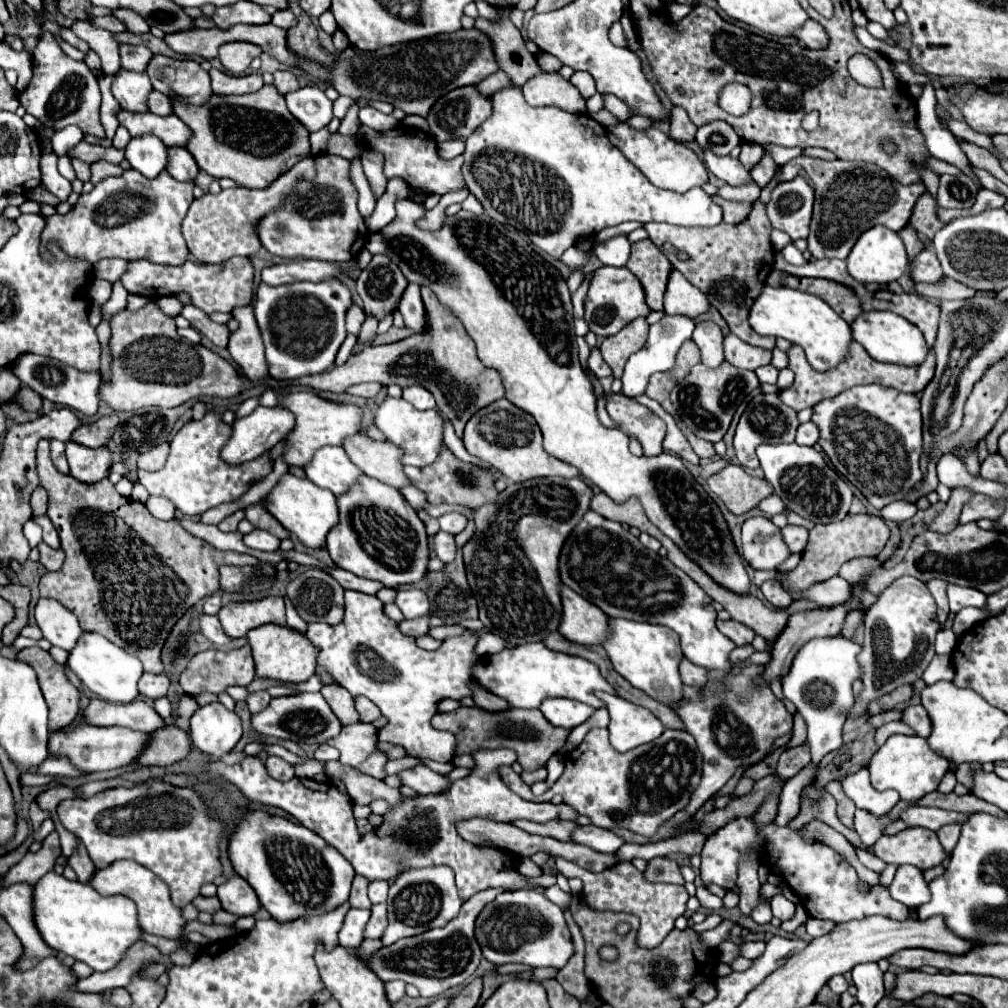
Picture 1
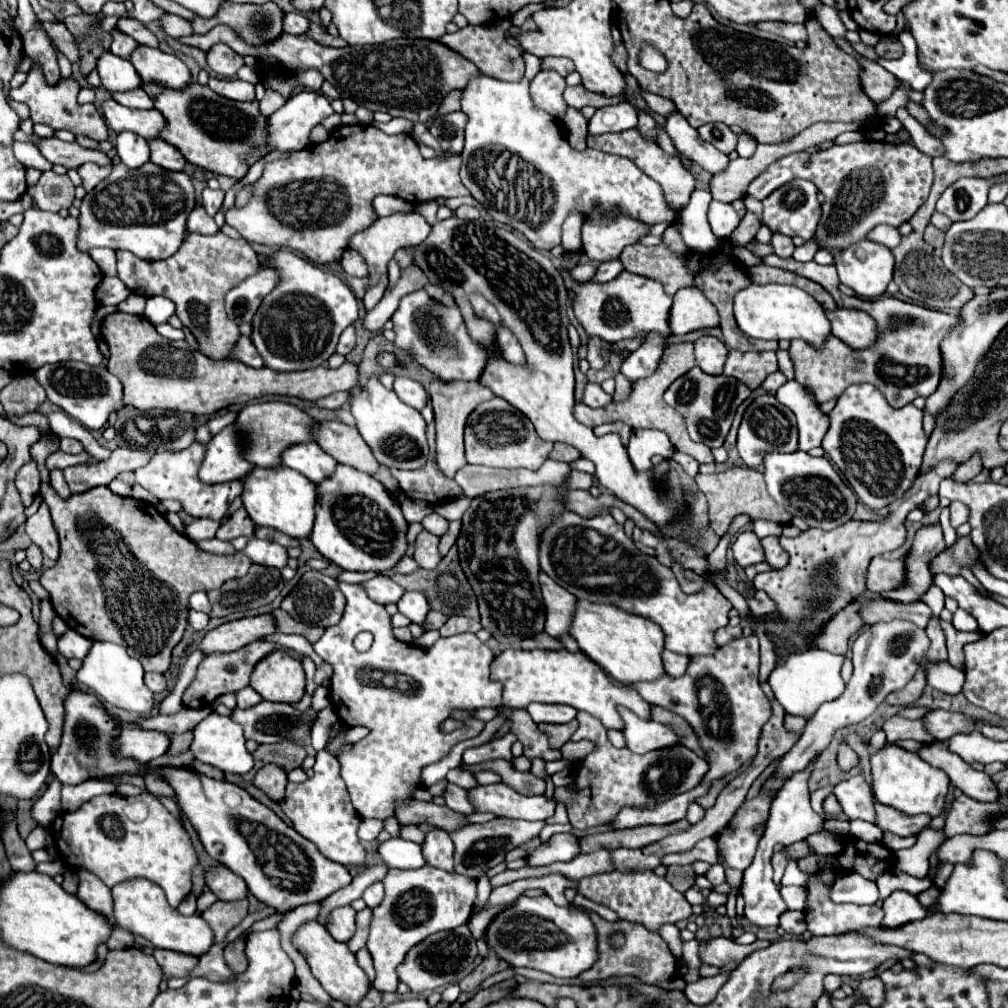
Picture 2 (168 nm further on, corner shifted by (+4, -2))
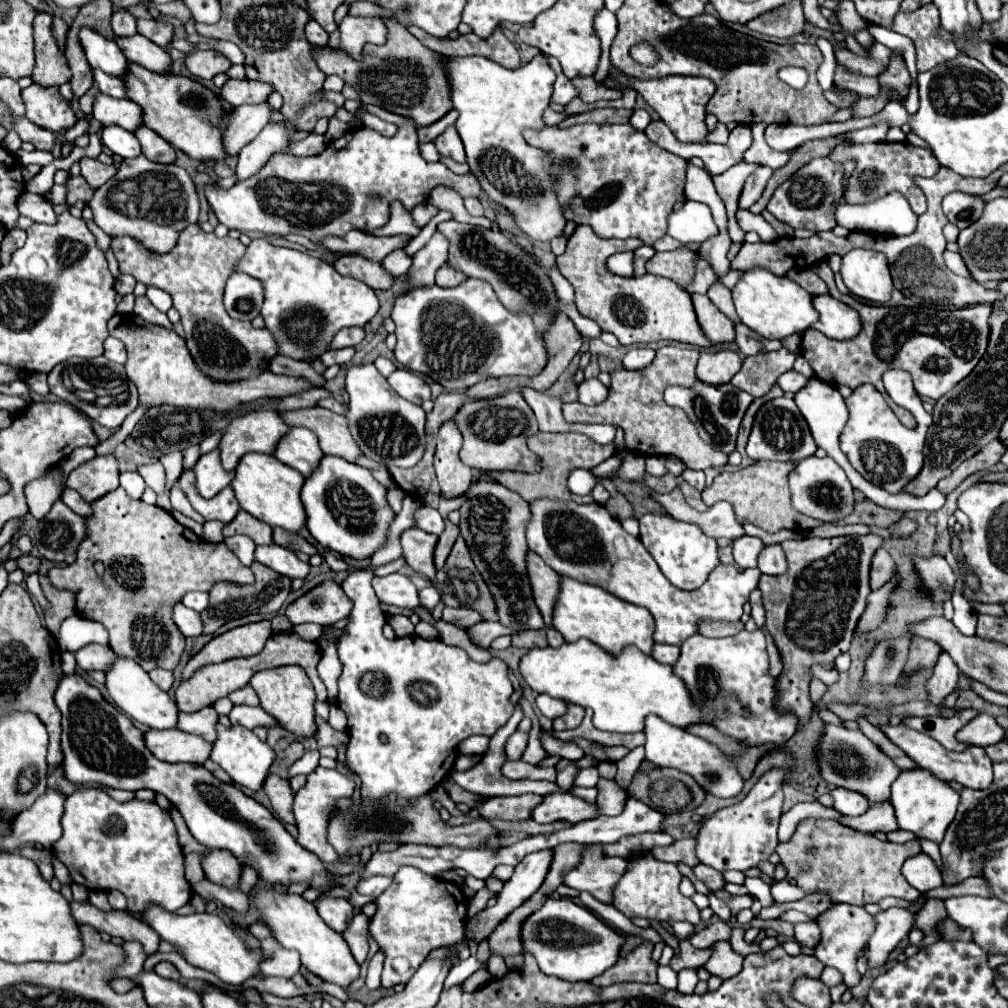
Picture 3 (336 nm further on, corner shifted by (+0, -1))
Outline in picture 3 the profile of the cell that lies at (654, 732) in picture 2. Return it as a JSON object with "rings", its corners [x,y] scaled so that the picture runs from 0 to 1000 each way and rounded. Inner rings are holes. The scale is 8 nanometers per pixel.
{"rings":[[[643,710],[639,716],[639,728],[641,728],[641,752],[653,760],[665,760],[665,762],[673,762],[677,766],[683,766],[685,770],[690,770],[690,776],[704,788],[712,790],[712,792],[726,792],[736,784],[736,770],[732,768],[730,760],[722,754],[718,754],[718,748],[706,740],[704,736],[677,724],[671,722],[659,714],[655,714],[653,710]]]}

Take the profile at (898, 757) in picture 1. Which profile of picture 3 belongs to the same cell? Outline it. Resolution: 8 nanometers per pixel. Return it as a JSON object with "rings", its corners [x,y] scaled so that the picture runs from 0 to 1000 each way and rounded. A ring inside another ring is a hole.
{"rings":[[[909,760],[905,764],[893,766],[889,776],[885,778],[883,798],[889,804],[889,813],[895,823],[903,823],[911,831],[921,831],[931,837],[937,831],[940,817],[946,813],[950,800],[950,786],[946,786],[946,782],[940,776],[925,770],[919,762]]]}

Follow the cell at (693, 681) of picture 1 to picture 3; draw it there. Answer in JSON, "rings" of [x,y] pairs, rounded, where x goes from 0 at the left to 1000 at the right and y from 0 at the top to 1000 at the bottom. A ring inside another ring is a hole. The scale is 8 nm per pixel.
{"rings":[[[649,639],[649,647],[647,647],[647,653],[653,655],[655,659],[671,659],[675,651],[675,643],[673,641],[659,641],[659,639]]]}

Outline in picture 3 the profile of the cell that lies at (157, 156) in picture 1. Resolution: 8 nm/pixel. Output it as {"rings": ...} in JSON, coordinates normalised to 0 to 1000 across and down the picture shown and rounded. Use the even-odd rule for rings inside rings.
{"rings":[[[105,125],[101,131],[101,143],[121,157],[139,155],[139,141],[135,139],[133,131],[127,131],[119,125]]]}

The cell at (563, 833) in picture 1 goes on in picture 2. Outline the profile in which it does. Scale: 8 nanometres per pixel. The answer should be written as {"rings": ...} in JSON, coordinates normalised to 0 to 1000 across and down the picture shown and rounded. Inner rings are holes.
{"rings":[[[494,811],[490,814],[484,814],[480,818],[458,818],[452,824],[446,826],[446,832],[450,836],[450,864],[454,868],[462,868],[466,872],[476,872],[484,862],[492,860],[500,854],[502,846],[528,830],[534,830],[536,822],[540,820],[540,814],[514,814],[514,813],[500,813]]]}

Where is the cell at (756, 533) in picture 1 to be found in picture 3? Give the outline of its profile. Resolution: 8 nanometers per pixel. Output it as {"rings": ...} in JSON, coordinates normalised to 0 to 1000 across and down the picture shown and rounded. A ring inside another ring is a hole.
{"rings":[[[736,532],[736,534],[728,536],[726,544],[728,544],[728,558],[734,563],[740,565],[740,563],[748,563],[750,562],[750,554],[752,554],[754,546],[758,544],[758,540],[756,540],[754,534]]]}

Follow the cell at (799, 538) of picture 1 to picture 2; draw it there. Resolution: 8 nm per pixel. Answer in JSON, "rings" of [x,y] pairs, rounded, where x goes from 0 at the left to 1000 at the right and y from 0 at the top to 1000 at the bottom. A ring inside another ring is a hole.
{"rings":[[[760,533],[756,535],[756,543],[758,543],[758,551],[760,551],[760,559],[766,564],[776,564],[782,559],[782,551],[778,549],[778,545],[774,545],[772,533]]]}

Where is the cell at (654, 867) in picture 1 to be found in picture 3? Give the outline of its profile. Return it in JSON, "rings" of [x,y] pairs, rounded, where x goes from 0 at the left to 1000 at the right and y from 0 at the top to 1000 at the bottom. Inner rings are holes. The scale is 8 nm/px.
{"rings":[[[692,857],[690,861],[687,861],[687,865],[688,865],[688,869],[690,869],[694,875],[698,875],[706,885],[710,885],[712,881],[718,881],[718,871],[716,871],[716,867],[710,865],[708,861],[702,861],[700,857]]]}

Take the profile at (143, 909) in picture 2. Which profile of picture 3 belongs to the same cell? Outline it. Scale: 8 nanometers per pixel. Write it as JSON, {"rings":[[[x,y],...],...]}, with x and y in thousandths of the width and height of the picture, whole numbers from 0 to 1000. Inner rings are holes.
{"rings":[[[147,897],[147,901],[143,901],[143,905],[139,905],[139,907],[141,907],[141,913],[149,921],[153,921],[161,933],[169,935],[185,954],[214,966],[222,976],[236,978],[244,970],[254,968],[258,964],[256,954],[260,950],[260,944],[246,942],[244,937],[214,907],[200,905],[200,907],[179,909],[173,905],[163,905],[163,901],[159,901],[157,897]]]}

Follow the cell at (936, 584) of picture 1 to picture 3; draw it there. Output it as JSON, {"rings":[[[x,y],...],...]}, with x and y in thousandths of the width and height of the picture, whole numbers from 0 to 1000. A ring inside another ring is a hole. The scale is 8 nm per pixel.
{"rings":[[[933,647],[931,657],[927,661],[927,669],[919,681],[923,688],[923,696],[933,700],[933,694],[942,687],[946,687],[948,679],[950,679],[950,661],[940,651],[940,647]]]}

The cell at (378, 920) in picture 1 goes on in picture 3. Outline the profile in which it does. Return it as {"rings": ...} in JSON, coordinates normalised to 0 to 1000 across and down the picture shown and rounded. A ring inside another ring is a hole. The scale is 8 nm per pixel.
{"rings":[[[361,905],[353,907],[345,919],[345,923],[339,927],[341,933],[345,935],[351,950],[355,956],[359,956],[365,948],[365,909]]]}

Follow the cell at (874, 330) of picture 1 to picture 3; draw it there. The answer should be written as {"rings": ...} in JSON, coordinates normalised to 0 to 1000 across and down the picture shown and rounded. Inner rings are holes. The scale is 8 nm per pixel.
{"rings":[[[808,294],[806,302],[813,312],[813,317],[806,321],[806,325],[827,337],[841,337],[845,333],[851,333],[855,321],[851,310],[845,304],[825,294]]]}

